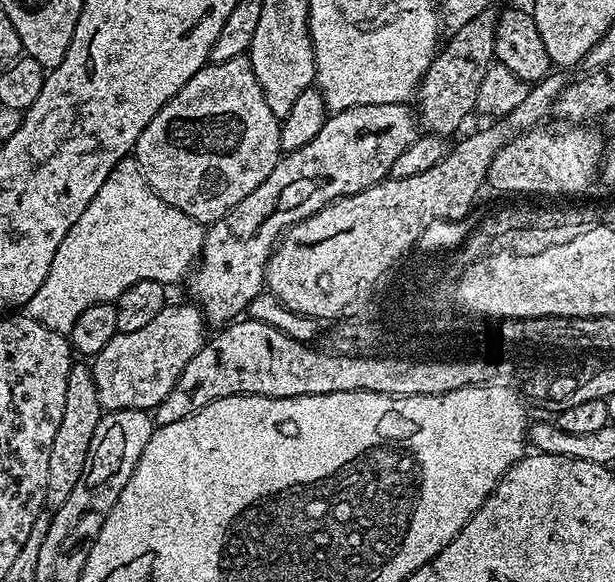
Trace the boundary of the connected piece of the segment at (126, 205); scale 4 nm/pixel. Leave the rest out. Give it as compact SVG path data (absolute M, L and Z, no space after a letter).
M142 155L130 156L121 166L121 170L101 190L97 202L85 210L85 214L69 230L69 238L61 246L61 254L57 254L57 262L53 266L53 274L41 282L41 290L29 298L25 306L26 315L32 316L41 326L51 322L53 326L74 329L77 318L81 318L93 302L102 300L122 301L125 294L141 278L160 276L175 282L186 277L188 269L195 264L197 257L203 251L203 244L207 241L209 231L208 221L202 220L193 210L165 194L165 190L153 178L149 166Z

